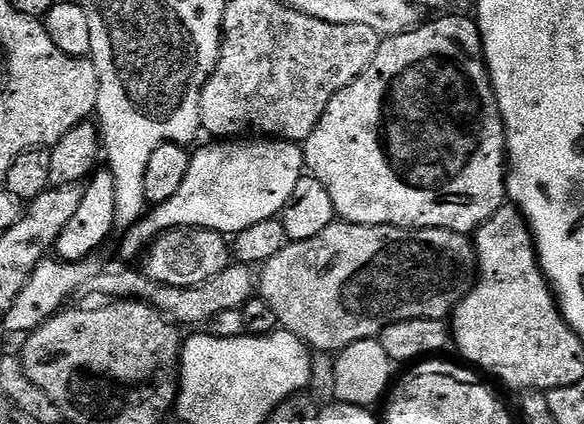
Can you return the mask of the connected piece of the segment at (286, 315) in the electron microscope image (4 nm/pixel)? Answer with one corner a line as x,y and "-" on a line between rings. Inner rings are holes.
334,221
319,233
319,237
311,237
307,241
292,241
285,244
271,261
267,261
259,271
259,297
271,305
278,324
284,330
290,331
295,337
305,342
305,346
317,351
333,351
339,353
347,345
355,345
355,341
364,339
375,339
380,336
383,329
387,329
396,323
403,321
415,321
416,319
443,319
448,320
456,311
463,300
469,296
473,284
477,282
477,251
473,248
469,235
460,235
454,231
444,231
434,227
422,227
420,229
406,229
404,227
384,227
383,225
359,225
358,223
347,223

